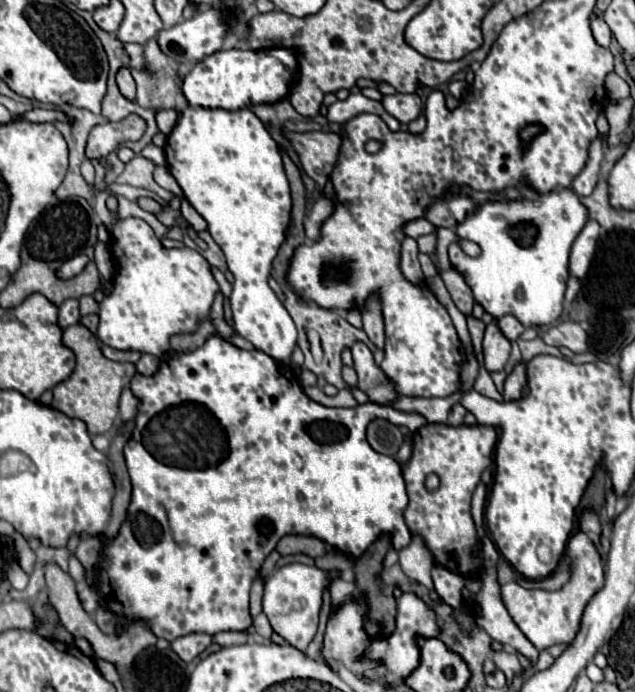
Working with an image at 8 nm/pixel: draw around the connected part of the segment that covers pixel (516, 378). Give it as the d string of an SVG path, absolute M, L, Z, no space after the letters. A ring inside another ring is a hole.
M519 362L519 364L515 364L515 368L511 370L511 374L505 378L503 398L505 398L505 400L519 400L525 382L527 382L527 378L525 378L525 362Z

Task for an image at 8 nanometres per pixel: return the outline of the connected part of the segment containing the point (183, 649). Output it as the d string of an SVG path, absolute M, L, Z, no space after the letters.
M187 634L187 636L181 636L177 640L171 642L171 648L177 652L177 656L183 660L183 662L191 662L193 658L197 658L209 644L213 642L213 638L209 634Z

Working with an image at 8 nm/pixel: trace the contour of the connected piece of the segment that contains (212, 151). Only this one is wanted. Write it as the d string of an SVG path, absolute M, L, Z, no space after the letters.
M187 108L179 114L179 120L167 136L167 146L163 146L163 150L167 154L167 170L181 186L189 204L207 220L209 234L223 250L227 266L235 276L229 300L237 334L249 340L257 350L269 354L273 360L287 364L297 342L297 330L289 312L267 284L271 262L281 242L285 240L285 230L291 220L291 190L273 136L267 132L265 124L255 116L251 108L243 108L237 112Z

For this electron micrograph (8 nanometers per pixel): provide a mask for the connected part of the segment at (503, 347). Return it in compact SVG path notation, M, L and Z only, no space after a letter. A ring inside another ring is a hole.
M493 318L491 324L485 328L485 338L483 338L483 354L485 354L485 366L489 372L503 370L507 358L511 352L511 342L497 330L497 320Z

